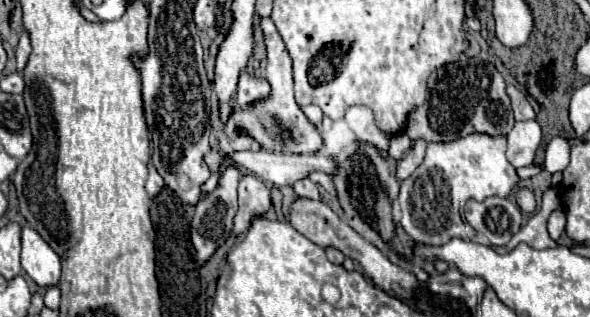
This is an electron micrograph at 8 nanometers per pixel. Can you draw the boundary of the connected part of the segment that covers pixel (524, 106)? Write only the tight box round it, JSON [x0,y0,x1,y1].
[506,84,534,120]

